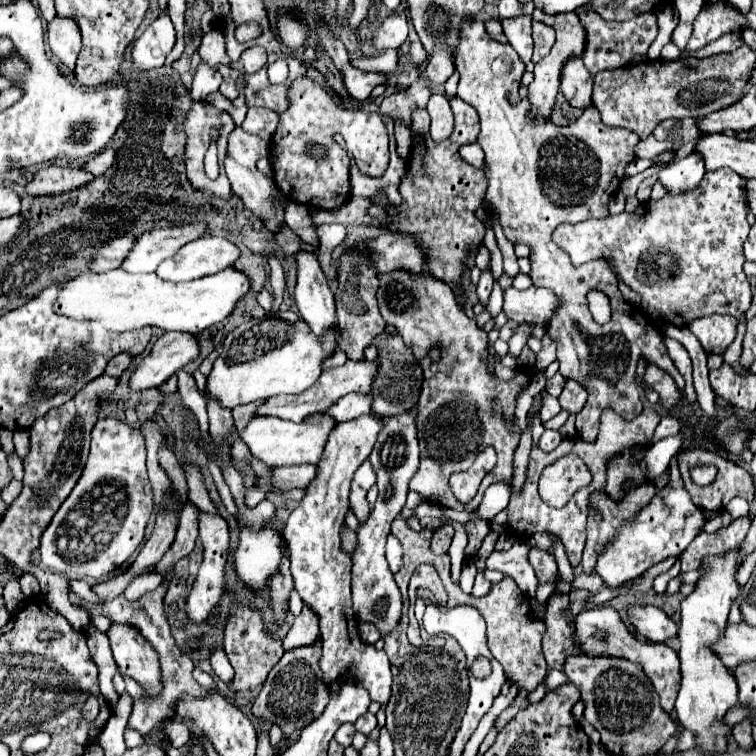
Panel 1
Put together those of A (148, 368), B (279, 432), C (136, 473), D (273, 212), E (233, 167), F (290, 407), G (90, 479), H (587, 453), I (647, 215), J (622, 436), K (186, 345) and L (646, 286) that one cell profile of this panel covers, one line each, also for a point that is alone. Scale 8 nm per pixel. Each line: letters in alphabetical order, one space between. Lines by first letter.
A K
B
C G
D E
F
H J
I L

